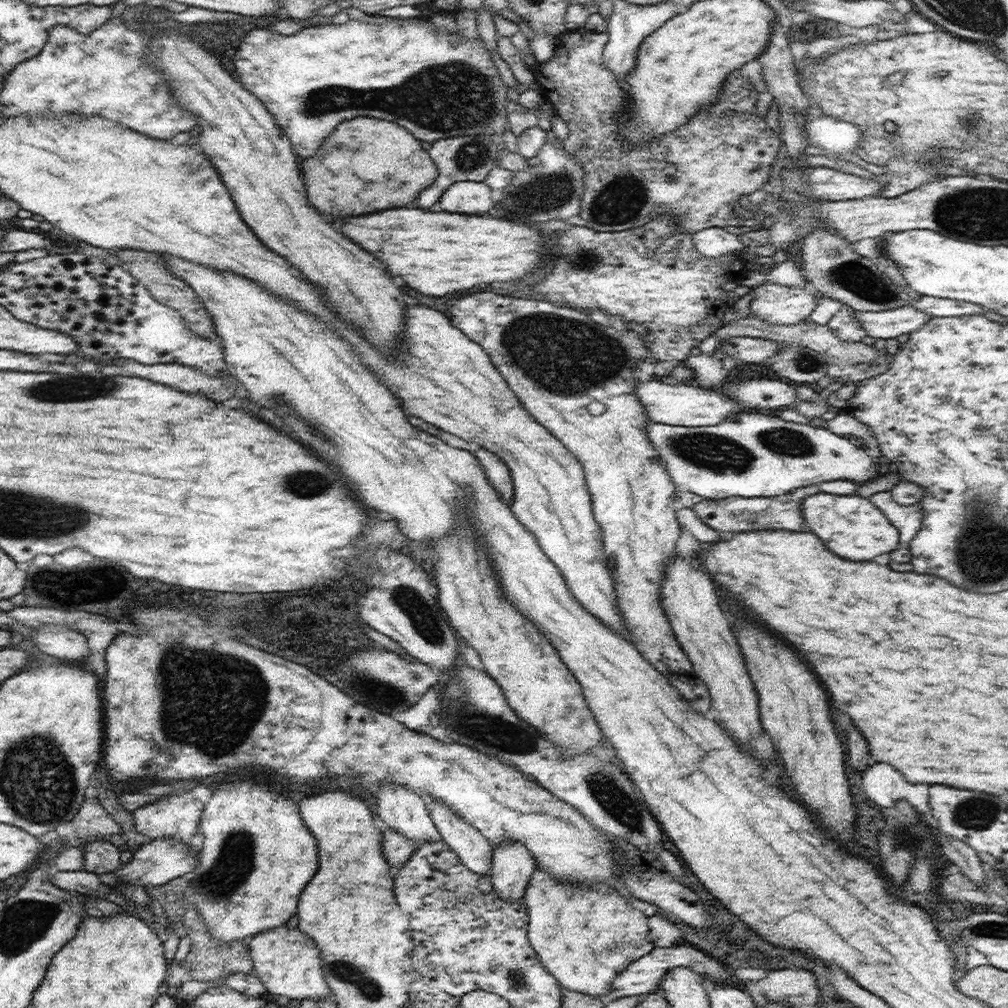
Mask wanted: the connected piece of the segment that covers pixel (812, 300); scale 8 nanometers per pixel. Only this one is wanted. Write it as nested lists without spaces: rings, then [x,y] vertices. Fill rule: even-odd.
[[[807,282],[788,285],[764,283],[754,288],[750,312],[752,316],[772,324],[798,324],[802,320],[809,319],[820,297],[822,297],[821,294]]]

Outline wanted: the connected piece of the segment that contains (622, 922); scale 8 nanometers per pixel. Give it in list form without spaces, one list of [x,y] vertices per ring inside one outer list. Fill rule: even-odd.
[[[537,866],[523,899],[528,915],[527,937],[536,951],[542,966],[558,981],[564,989],[583,992],[590,996],[603,998],[610,992],[612,981],[635,960],[648,954],[655,946],[649,938],[648,919],[636,910],[624,896],[606,884],[594,884],[592,888],[572,886],[560,882],[554,876],[542,872]]]

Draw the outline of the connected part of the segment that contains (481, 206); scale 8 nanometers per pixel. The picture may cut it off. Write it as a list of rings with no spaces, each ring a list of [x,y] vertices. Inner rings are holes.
[[[460,181],[450,186],[446,194],[442,194],[440,204],[442,204],[442,210],[448,210],[448,212],[480,214],[480,212],[488,212],[494,206],[490,192],[490,186],[483,181]]]

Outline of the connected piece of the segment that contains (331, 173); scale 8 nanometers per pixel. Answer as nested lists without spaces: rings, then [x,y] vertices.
[[[352,118],[340,122],[312,158],[302,160],[302,174],[308,200],[326,222],[332,222],[334,218],[408,206],[436,180],[438,170],[406,128],[378,118]]]

